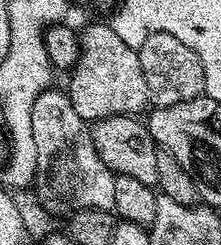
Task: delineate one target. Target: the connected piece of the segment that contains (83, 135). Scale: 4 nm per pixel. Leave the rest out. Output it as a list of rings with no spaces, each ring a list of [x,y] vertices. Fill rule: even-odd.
[[[55,89],[44,91],[39,97],[37,97],[37,100],[34,101],[32,120],[30,121],[30,127],[33,130],[34,135],[34,144],[37,150],[37,171],[34,183],[44,183],[44,195],[52,195],[52,199],[64,199],[64,203],[100,203],[97,208],[98,210],[112,211],[114,205],[114,178],[110,177],[109,164],[102,162],[98,157],[98,153],[92,144],[92,137],[89,128],[86,126],[86,122],[74,111],[73,105],[68,107],[70,103],[70,99],[63,90],[55,91]]]

